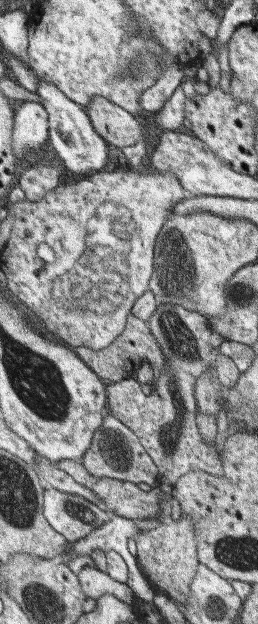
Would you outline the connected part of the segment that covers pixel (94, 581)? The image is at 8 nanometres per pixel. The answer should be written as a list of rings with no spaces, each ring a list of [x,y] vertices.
[[[96,566],[83,567],[79,576],[83,590],[91,598],[97,600],[105,594],[111,594],[121,601],[127,601],[130,605],[138,602],[137,593],[133,591],[129,583],[123,584],[123,582],[111,578],[107,572],[102,572]]]

